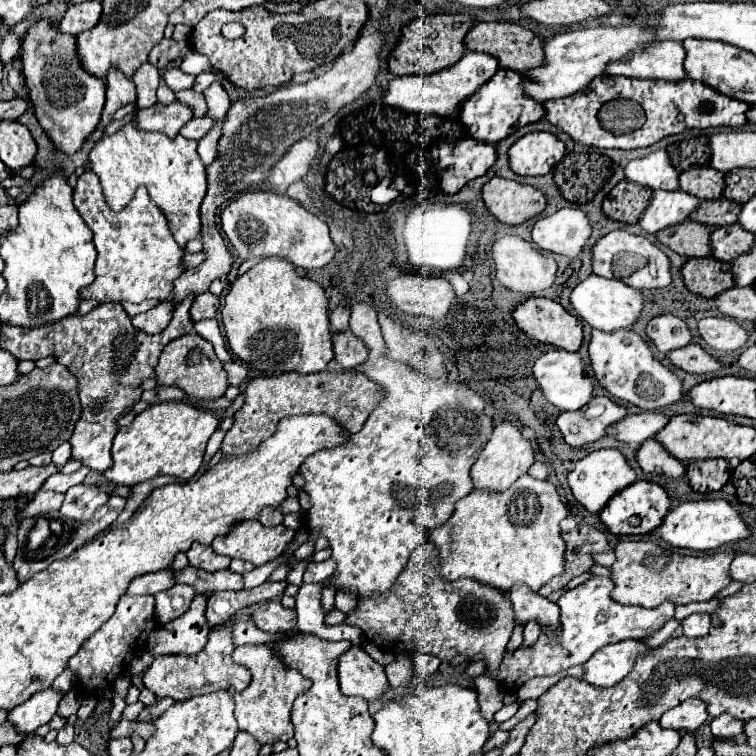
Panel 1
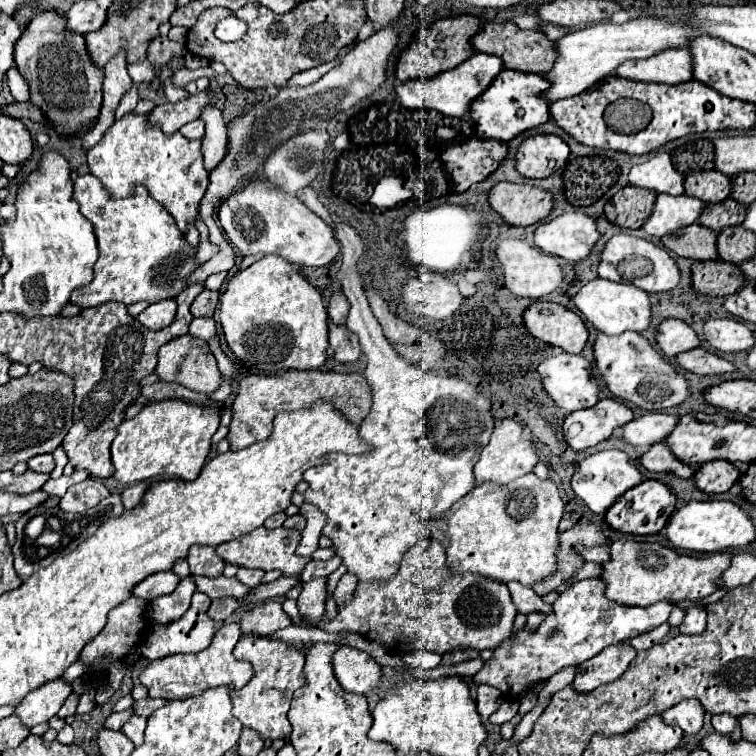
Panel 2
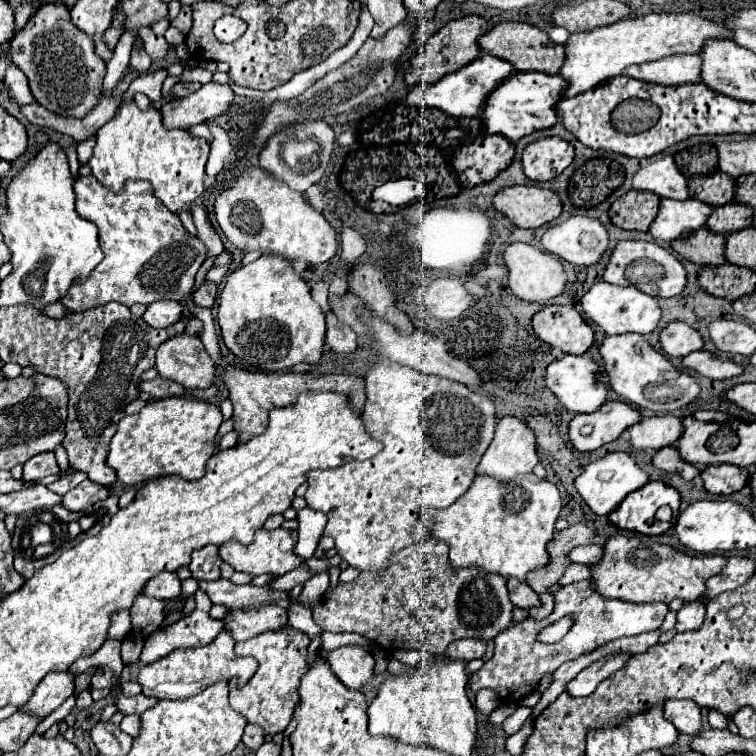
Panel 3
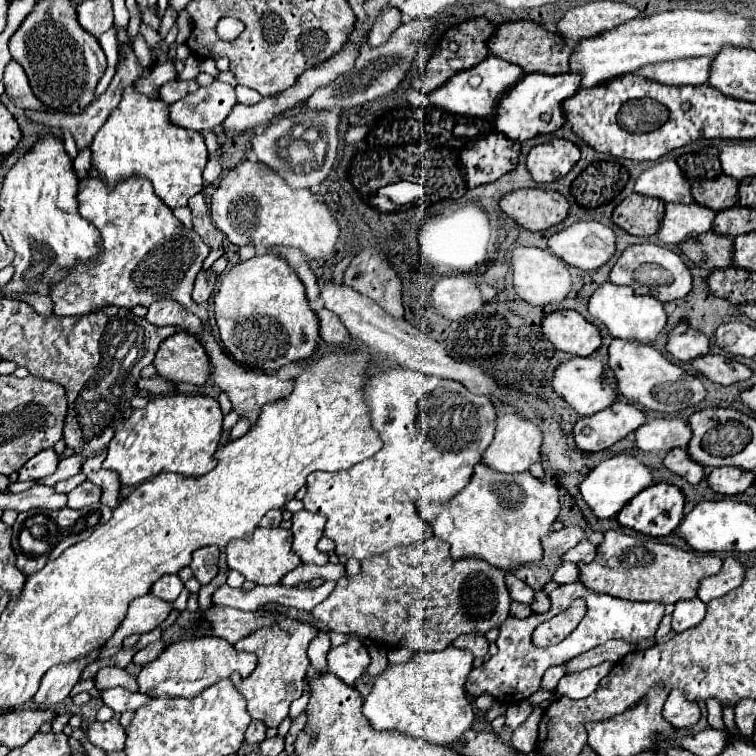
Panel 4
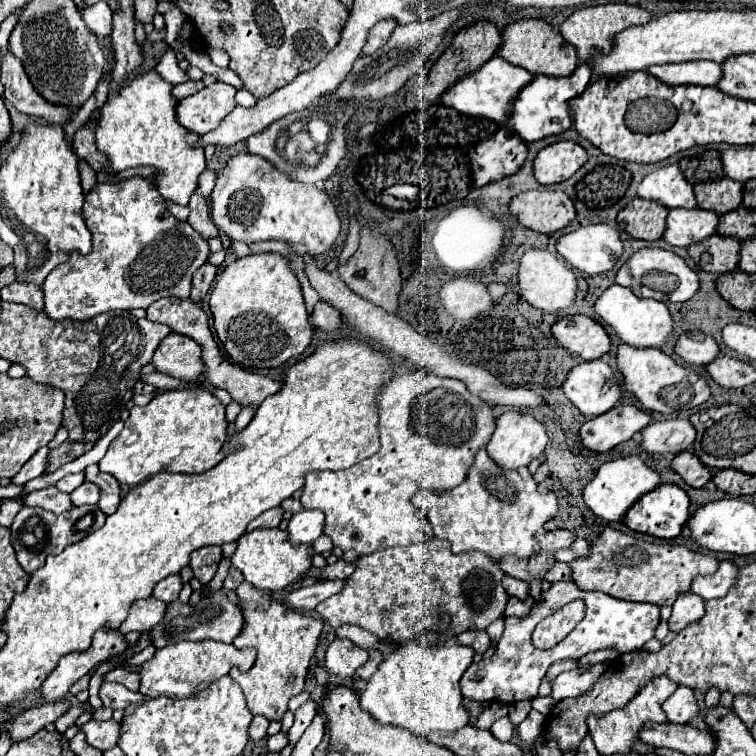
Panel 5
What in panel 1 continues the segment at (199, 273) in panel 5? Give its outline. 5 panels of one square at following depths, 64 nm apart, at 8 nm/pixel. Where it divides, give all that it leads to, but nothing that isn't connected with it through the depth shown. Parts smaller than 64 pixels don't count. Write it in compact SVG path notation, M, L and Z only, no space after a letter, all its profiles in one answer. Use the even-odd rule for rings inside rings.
M202 292L194 300L194 304L190 308L190 316L194 322L198 322L204 318L214 318L216 310L218 310L218 296L214 296L210 292Z

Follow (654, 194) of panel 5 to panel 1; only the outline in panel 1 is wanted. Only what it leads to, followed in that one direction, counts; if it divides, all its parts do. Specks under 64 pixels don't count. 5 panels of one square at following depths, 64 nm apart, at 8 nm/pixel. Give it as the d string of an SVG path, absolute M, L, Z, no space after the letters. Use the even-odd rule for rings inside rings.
M664 150L626 164L626 178L652 190L678 190L678 172L672 168Z

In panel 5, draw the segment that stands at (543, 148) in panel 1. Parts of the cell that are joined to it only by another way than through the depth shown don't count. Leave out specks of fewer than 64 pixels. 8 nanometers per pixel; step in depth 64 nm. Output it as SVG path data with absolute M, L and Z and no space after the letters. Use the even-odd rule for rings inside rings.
M556 142L538 152L534 174L540 184L558 184L568 180L586 162L586 150L576 142Z

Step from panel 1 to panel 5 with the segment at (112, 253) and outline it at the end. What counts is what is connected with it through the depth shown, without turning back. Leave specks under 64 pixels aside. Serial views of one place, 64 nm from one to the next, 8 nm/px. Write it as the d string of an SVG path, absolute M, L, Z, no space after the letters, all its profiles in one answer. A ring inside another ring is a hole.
M134 176L128 180L96 184L90 194L86 194L84 218L92 232L92 252L88 256L72 254L68 262L58 264L44 280L44 312L50 320L74 320L84 322L96 314L110 310L134 310L148 308L154 300L164 296L188 298L192 274L208 260L210 248L208 240L200 236L188 222L182 224L166 212L166 202L148 178Z

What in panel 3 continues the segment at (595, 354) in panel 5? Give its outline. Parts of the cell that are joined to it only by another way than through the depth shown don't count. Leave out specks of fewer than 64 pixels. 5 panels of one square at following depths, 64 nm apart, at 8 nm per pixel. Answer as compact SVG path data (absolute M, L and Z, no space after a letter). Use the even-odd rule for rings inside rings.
M544 306L532 320L534 332L550 346L560 348L564 354L584 354L594 344L594 330L572 306Z

